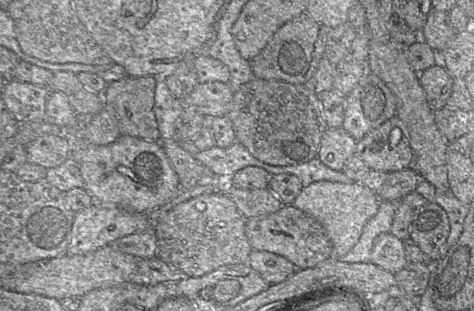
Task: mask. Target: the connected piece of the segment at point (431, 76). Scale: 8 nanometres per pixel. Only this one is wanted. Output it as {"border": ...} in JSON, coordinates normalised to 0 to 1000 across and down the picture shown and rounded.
{"border":[[[922,203],[892,235],[892,289],[905,344],[922,354],[943,341],[956,254],[935,203]]]}

